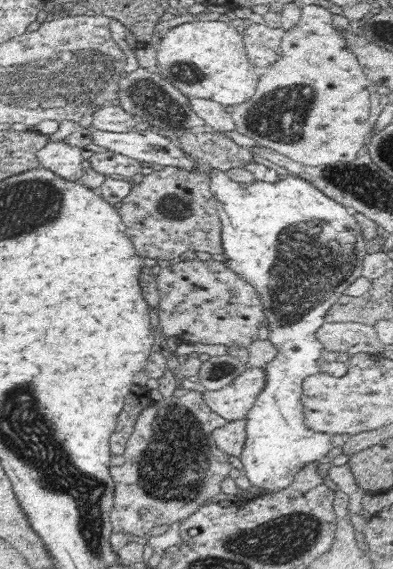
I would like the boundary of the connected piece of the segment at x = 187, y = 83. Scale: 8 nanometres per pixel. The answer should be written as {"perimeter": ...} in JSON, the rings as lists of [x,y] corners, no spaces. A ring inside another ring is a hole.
{"perimeter":[[[203,19],[184,23],[164,32],[157,45],[159,74],[173,82],[173,86],[178,87],[183,96],[214,100],[224,107],[240,105],[253,96],[260,72],[249,61],[244,39],[232,24]]]}

